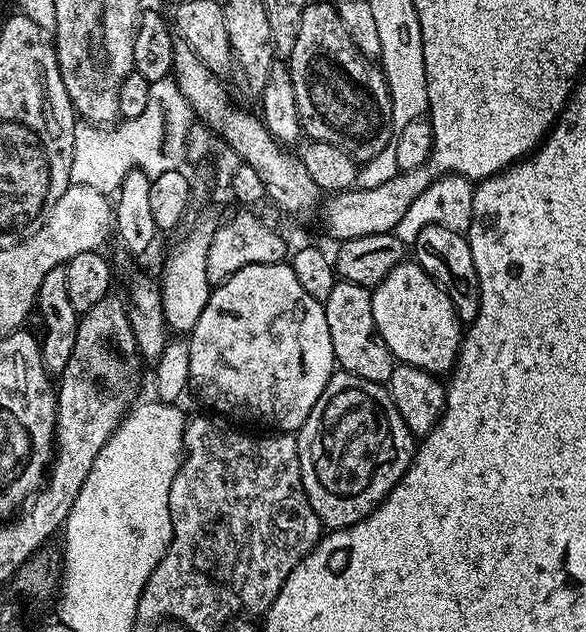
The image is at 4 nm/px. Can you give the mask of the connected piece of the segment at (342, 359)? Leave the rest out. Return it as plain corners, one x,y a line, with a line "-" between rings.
337,281
327,301
323,303
323,308
325,321
329,321
329,337
333,341
336,364
357,377
365,377
365,381
385,385
393,373
397,360
392,355
389,345
385,345
373,321
371,291
361,285

